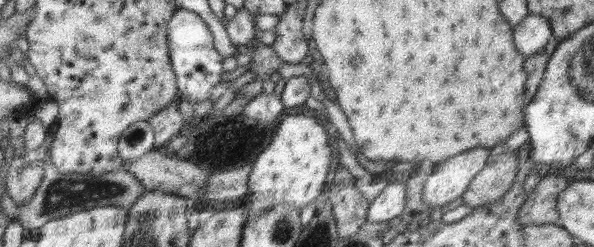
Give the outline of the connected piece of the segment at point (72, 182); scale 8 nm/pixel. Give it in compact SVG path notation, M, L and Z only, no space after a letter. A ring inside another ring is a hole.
M46 157L43 178L40 187L30 201L18 205L16 218L26 231L40 229L45 223L72 215L78 211L105 205L126 206L132 209L133 203L144 193L145 187L126 170L103 174L60 173L58 168Z

